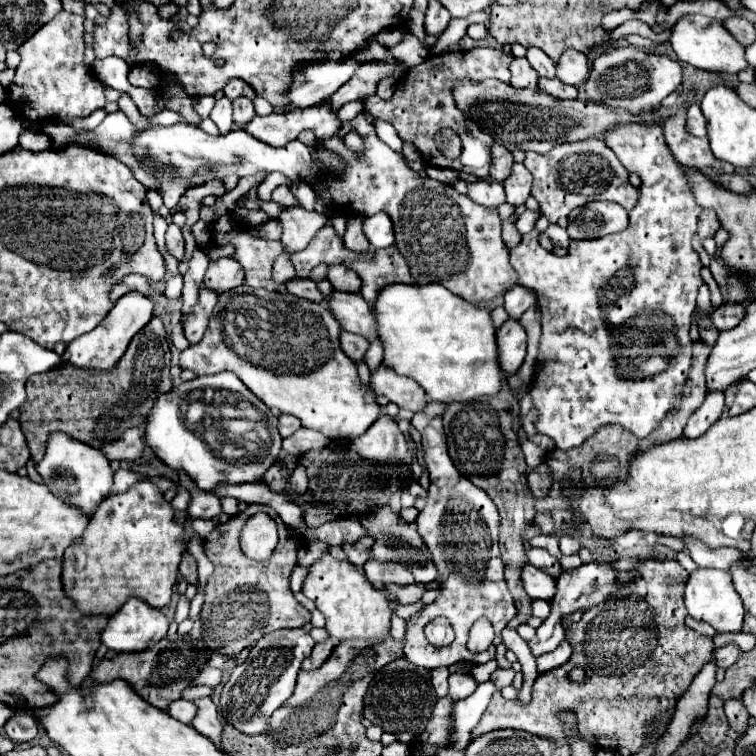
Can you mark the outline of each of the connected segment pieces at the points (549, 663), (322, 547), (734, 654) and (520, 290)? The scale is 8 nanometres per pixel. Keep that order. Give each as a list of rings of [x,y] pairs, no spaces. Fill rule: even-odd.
[[[561,642],[561,646],[549,654],[541,654],[537,658],[537,668],[539,672],[545,672],[545,670],[551,670],[551,668],[557,668],[561,664],[565,664],[571,656],[571,646],[567,642]]]
[[[323,542],[311,544],[307,548],[307,554],[301,560],[297,560],[297,566],[303,566],[303,568],[311,566],[311,562],[315,562],[315,558],[321,558],[321,552],[327,552],[327,544],[323,544]]]
[[[727,644],[727,646],[721,646],[721,648],[715,648],[717,666],[729,668],[733,662],[737,662],[739,654],[741,654],[741,648],[737,644]]]
[[[513,286],[505,292],[505,308],[509,310],[511,318],[521,318],[521,314],[535,304],[533,292],[523,286]]]

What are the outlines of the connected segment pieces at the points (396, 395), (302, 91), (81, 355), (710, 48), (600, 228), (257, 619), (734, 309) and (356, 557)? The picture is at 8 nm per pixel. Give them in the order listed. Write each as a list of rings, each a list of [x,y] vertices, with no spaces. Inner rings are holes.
[[[383,362],[371,372],[371,390],[375,396],[387,396],[399,408],[407,408],[411,412],[423,410],[423,406],[429,404],[427,394],[417,386],[417,382],[413,382],[413,378],[395,374],[395,370]]]
[[[345,58],[341,62],[311,62],[309,66],[301,66],[301,70],[293,74],[293,90],[289,90],[291,102],[301,108],[321,104],[329,94],[337,92],[361,64],[363,62],[355,58]]]
[[[125,294],[115,302],[107,318],[89,334],[83,334],[81,338],[75,338],[71,344],[67,344],[65,354],[61,356],[63,364],[71,364],[77,368],[89,368],[89,370],[111,370],[119,358],[125,354],[131,338],[149,322],[149,316],[153,316],[155,304],[141,296],[141,294]]]
[[[687,14],[683,16],[673,28],[671,28],[671,38],[669,38],[675,54],[679,56],[681,62],[687,62],[699,70],[709,70],[709,72],[729,72],[737,74],[745,70],[749,64],[745,60],[745,48],[721,26],[719,20],[701,16],[701,14]]]
[[[593,200],[571,210],[567,230],[573,240],[587,240],[621,232],[625,230],[627,222],[629,218],[623,206],[617,206],[615,202]]]
[[[249,506],[247,510],[231,516],[227,522],[217,524],[217,528],[203,542],[207,558],[213,562],[215,572],[205,586],[205,604],[201,610],[205,646],[219,650],[227,656],[239,654],[249,644],[255,644],[261,636],[279,628],[303,628],[311,620],[311,612],[305,610],[289,590],[289,574],[297,560],[299,540],[287,530],[279,514],[269,506]],[[265,510],[273,512],[273,520],[279,528],[279,544],[271,558],[265,562],[255,562],[247,558],[239,546],[241,530],[245,528],[251,512]]]
[[[721,304],[719,308],[713,310],[711,322],[715,324],[717,330],[729,330],[741,322],[743,312],[745,312],[743,304]]]
[[[363,536],[355,544],[343,544],[343,550],[347,554],[347,560],[351,564],[355,564],[355,566],[363,566],[369,560],[367,550],[371,548],[371,544],[373,544],[373,538],[369,538],[369,536]]]

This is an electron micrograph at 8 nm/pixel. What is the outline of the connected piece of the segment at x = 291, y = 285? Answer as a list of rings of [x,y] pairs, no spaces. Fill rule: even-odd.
[[[295,278],[295,280],[287,282],[287,292],[295,294],[295,296],[299,296],[299,298],[311,300],[311,302],[321,302],[321,300],[323,300],[317,284],[315,284],[313,280],[309,280],[309,278],[305,278],[305,280]]]

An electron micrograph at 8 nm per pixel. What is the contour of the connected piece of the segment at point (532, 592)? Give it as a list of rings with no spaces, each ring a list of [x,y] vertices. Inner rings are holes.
[[[523,564],[523,568],[521,568],[521,584],[523,584],[525,592],[533,600],[535,598],[551,600],[555,596],[555,578],[549,578],[549,574],[537,570],[531,564]]]

